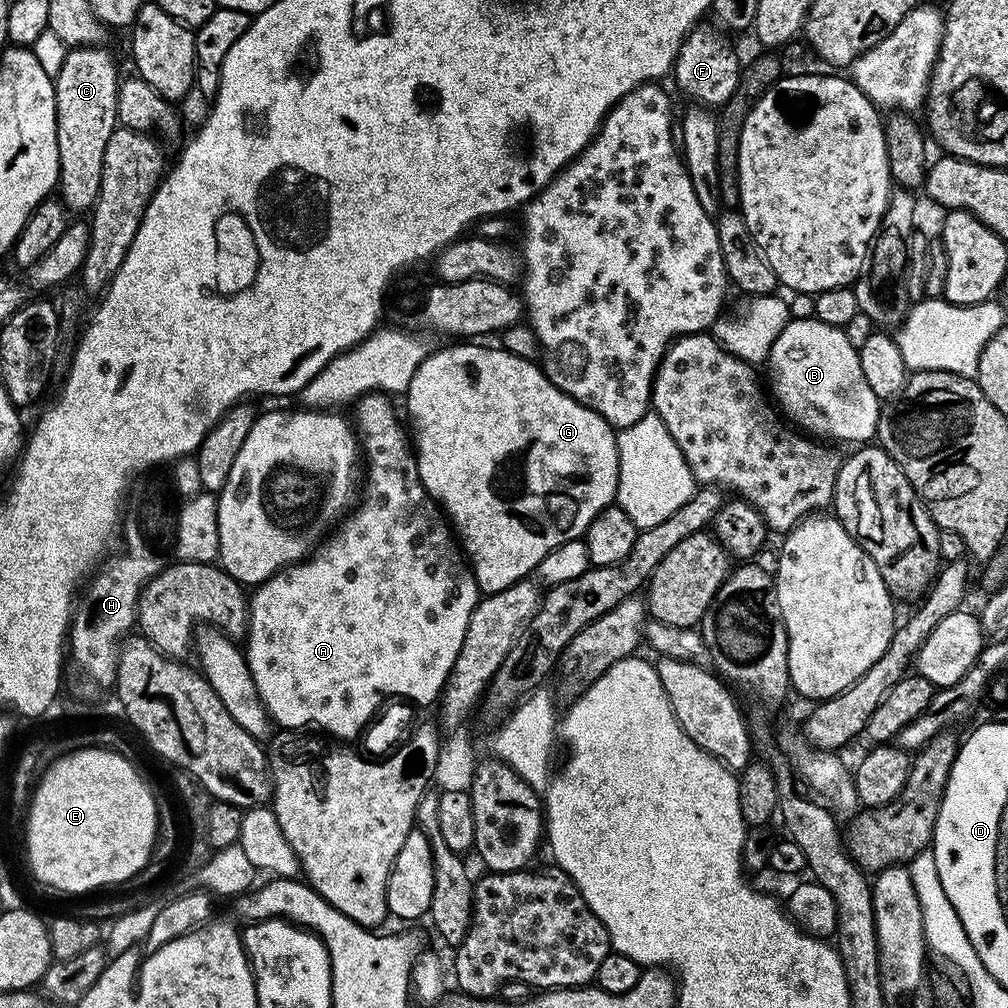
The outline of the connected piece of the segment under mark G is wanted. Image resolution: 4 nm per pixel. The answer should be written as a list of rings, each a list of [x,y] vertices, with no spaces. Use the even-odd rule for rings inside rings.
[[[456,342],[453,348],[440,348],[429,351],[428,356],[418,366],[414,378],[410,378],[410,386],[406,393],[408,399],[408,416],[412,419],[410,432],[414,437],[414,451],[416,465],[420,471],[420,481],[424,488],[432,495],[432,499],[440,505],[445,517],[450,521],[455,535],[462,541],[462,551],[471,567],[472,577],[476,580],[476,587],[481,593],[506,590],[506,586],[531,577],[537,566],[558,546],[571,540],[579,540],[584,532],[598,518],[603,508],[609,507],[616,499],[618,486],[618,446],[617,429],[606,422],[606,418],[599,416],[594,410],[582,406],[570,394],[558,390],[554,382],[545,374],[539,363],[518,358],[514,354],[505,352],[503,347],[487,348],[484,342]]]

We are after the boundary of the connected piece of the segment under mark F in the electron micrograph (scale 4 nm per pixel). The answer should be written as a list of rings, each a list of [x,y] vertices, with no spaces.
[[[701,22],[688,33],[687,38],[682,42],[682,46],[676,55],[676,63],[672,65],[671,75],[676,76],[676,84],[689,96],[689,101],[703,106],[709,110],[719,109],[734,94],[734,90],[740,81],[742,71],[742,60],[736,57],[736,52],[732,49],[732,44],[727,35],[719,28],[708,22]]]

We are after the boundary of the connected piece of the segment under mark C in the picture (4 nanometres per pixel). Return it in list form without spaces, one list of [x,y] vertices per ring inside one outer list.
[[[76,46],[65,51],[62,70],[54,77],[56,85],[56,137],[58,138],[58,162],[60,178],[58,196],[69,213],[87,213],[98,198],[102,186],[102,157],[106,154],[106,142],[118,126],[118,90],[121,73],[116,73],[116,60],[104,46]]]

